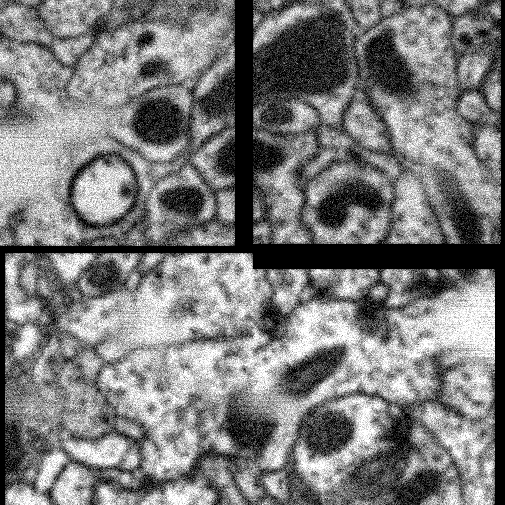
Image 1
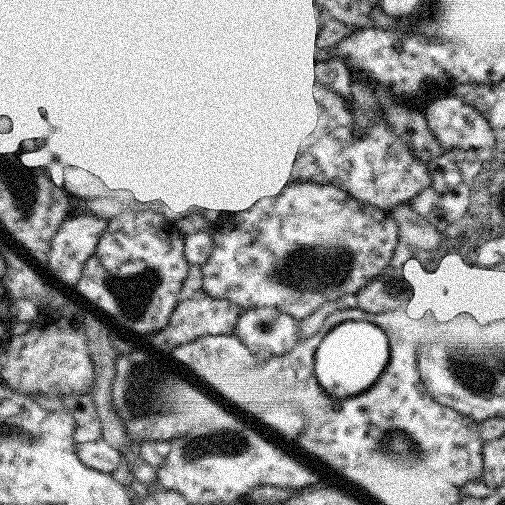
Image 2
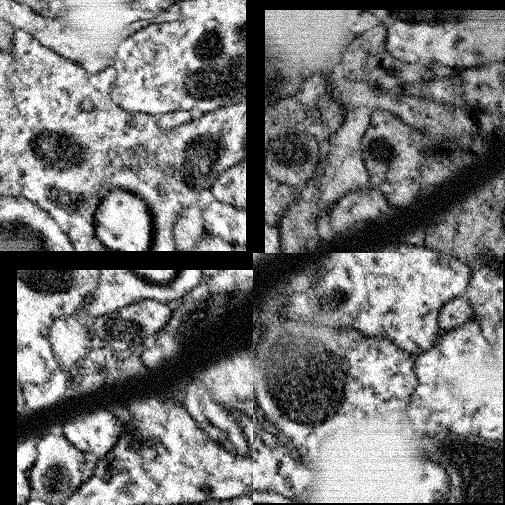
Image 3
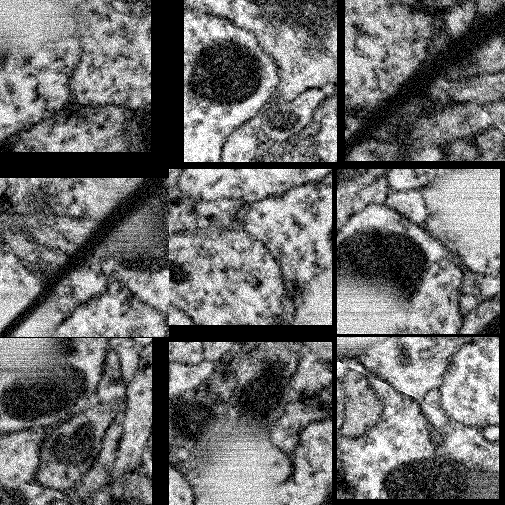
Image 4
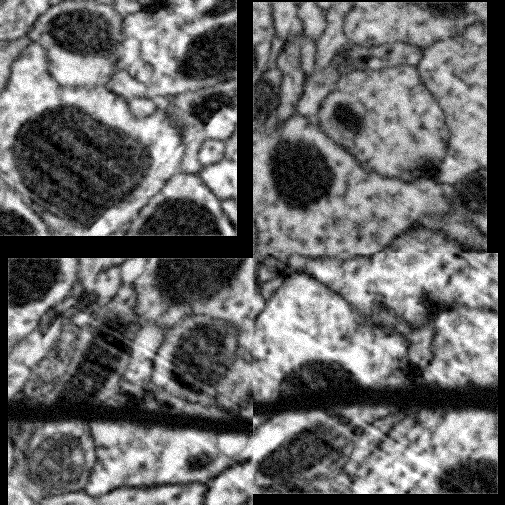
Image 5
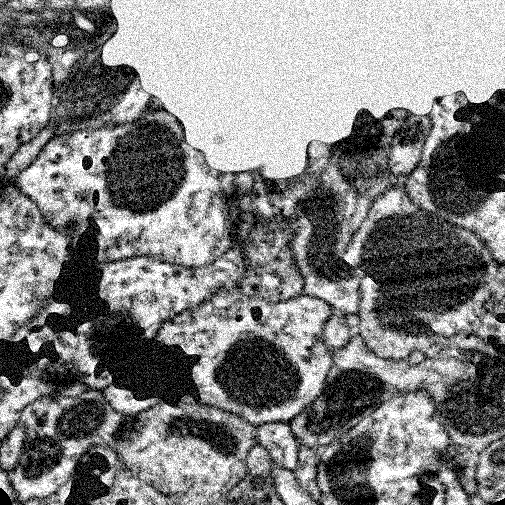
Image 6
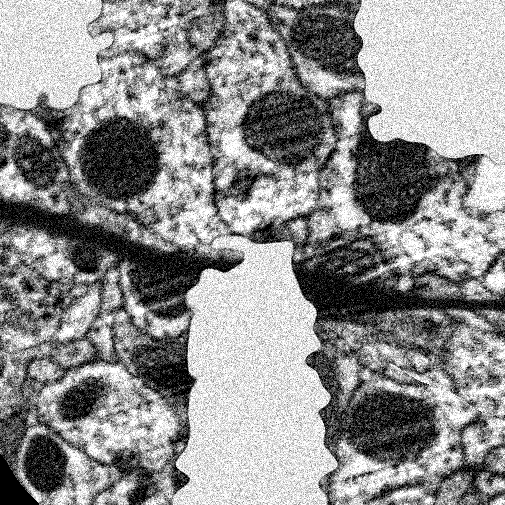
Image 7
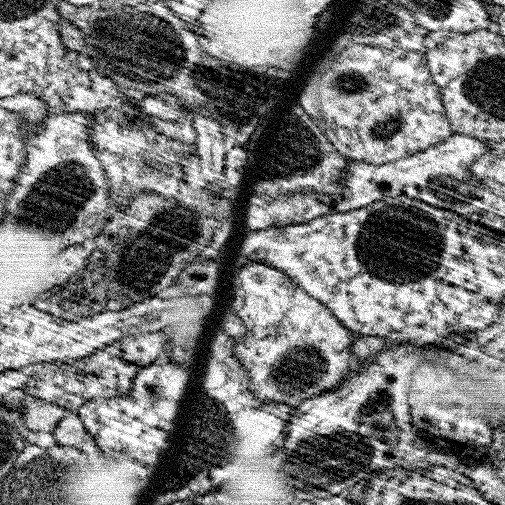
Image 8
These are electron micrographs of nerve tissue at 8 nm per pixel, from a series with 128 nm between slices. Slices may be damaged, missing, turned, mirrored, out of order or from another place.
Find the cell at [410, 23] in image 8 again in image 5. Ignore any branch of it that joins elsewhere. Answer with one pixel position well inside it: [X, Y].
[334, 56]

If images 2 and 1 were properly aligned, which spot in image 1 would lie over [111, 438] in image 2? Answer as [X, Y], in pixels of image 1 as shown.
[327, 6]

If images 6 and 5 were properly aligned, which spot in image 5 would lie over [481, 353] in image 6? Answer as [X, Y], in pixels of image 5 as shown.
[61, 51]

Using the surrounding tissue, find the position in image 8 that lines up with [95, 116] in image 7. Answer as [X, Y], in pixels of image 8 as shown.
[447, 258]

